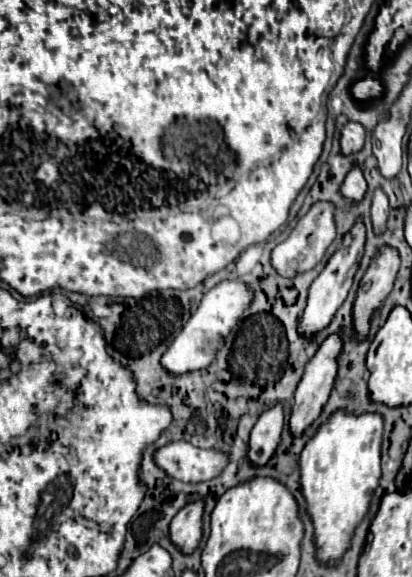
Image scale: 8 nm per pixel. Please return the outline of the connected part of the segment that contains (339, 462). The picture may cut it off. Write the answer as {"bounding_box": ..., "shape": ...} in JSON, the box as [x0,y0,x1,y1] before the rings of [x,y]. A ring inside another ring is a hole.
{"bounding_box":[300,410,384,560],"shape":[[[334,410],[302,450],[300,484],[316,528],[316,548],[320,548],[324,560],[336,560],[336,556],[344,554],[352,532],[368,512],[370,498],[380,480],[382,432],[384,418],[378,412],[354,416],[346,410]]]}

